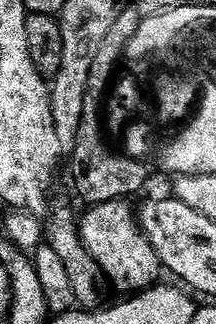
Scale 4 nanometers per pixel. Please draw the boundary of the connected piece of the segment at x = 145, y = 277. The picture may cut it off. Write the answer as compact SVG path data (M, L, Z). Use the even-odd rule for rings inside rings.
M128 200L119 202L103 202L97 206L88 208L78 222L80 239L94 256L101 275L108 278L120 290L124 292L139 292L148 290L151 286L161 281L162 267L160 257L154 252L150 240L144 235L144 229L140 227L137 211L133 203Z

